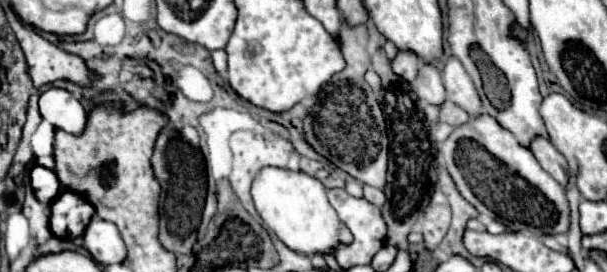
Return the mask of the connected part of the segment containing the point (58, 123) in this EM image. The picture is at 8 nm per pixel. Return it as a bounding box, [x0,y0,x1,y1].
[40,89,88,135]

